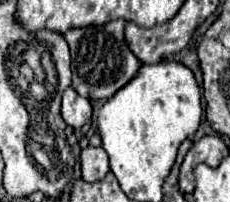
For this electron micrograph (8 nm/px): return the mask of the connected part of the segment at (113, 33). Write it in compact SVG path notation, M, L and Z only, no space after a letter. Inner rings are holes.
M114 20L104 26L72 28L64 34L72 54L72 88L80 96L88 100L110 98L114 92L126 86L130 78L136 76L140 60L130 52L124 40L124 24L124 20Z

